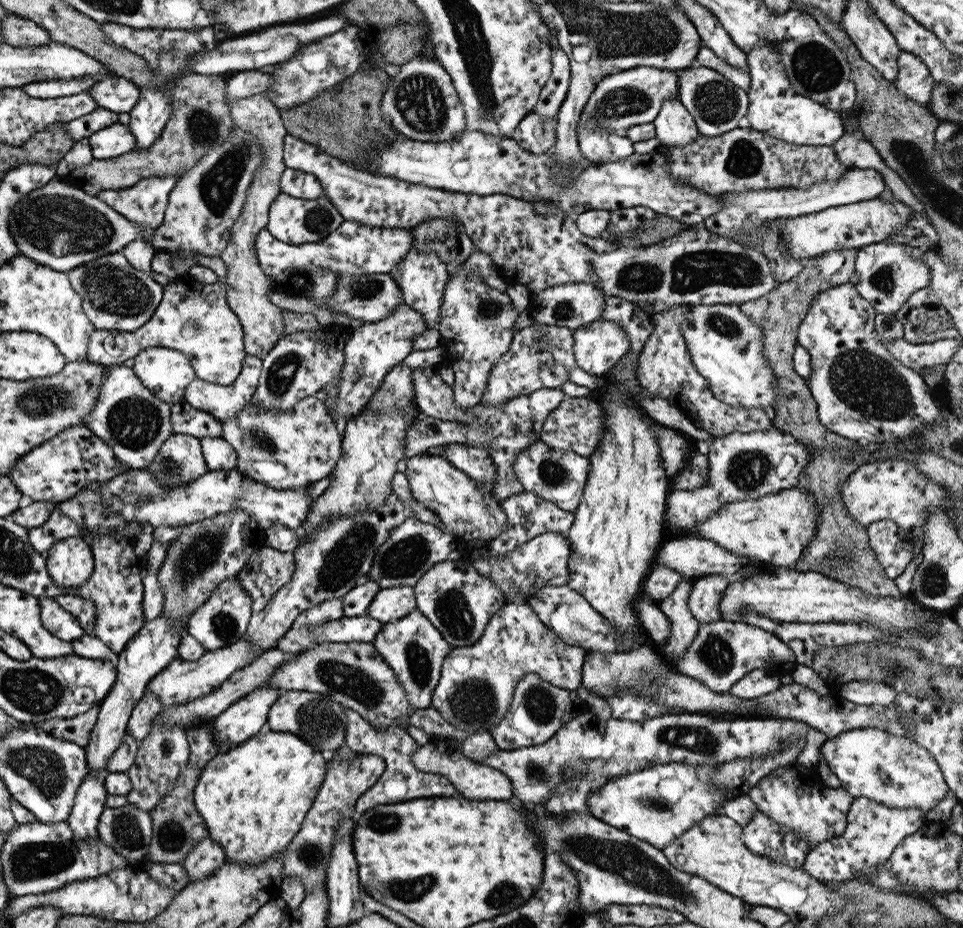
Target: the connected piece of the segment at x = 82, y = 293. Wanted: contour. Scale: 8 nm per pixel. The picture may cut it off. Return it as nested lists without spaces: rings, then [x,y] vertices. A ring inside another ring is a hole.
[[[121,252],[100,256],[66,274],[82,300],[84,315],[98,331],[134,332],[152,318],[164,296],[164,286],[152,278],[151,272],[137,271]]]

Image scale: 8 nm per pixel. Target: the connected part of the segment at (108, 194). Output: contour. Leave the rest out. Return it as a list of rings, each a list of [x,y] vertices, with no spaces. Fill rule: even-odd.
[[[182,174],[174,176],[153,176],[152,178],[142,179],[130,188],[122,190],[105,190],[98,191],[94,194],[102,202],[110,205],[116,212],[122,213],[130,222],[135,222],[143,228],[141,240],[151,244],[149,239],[155,228],[161,226],[164,220],[165,210],[168,204],[168,195],[171,194],[172,188],[175,187],[176,181]]]

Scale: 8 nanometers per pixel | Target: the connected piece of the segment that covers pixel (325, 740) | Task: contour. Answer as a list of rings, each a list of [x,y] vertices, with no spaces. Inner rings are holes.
[[[285,691],[270,707],[267,722],[274,732],[291,732],[318,752],[336,752],[346,738],[345,708],[334,699],[314,692]]]

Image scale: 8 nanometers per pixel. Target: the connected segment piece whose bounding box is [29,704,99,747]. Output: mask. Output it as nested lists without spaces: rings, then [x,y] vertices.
[[[96,704],[74,718],[53,718],[43,720],[42,722],[29,723],[29,726],[35,726],[35,728],[45,730],[54,738],[68,740],[68,742],[73,742],[74,744],[85,747],[90,740],[90,732],[92,732],[93,726],[97,721],[98,713],[99,704]]]

